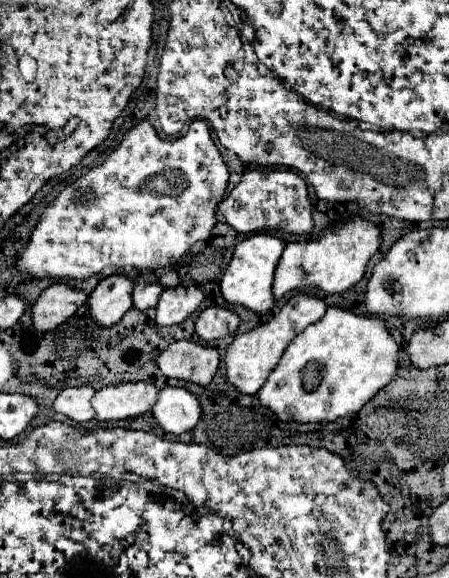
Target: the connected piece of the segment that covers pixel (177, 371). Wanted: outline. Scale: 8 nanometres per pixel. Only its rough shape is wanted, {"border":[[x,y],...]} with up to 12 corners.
{"border":[[174,341],[158,355],[164,377],[206,387],[216,349]]}

